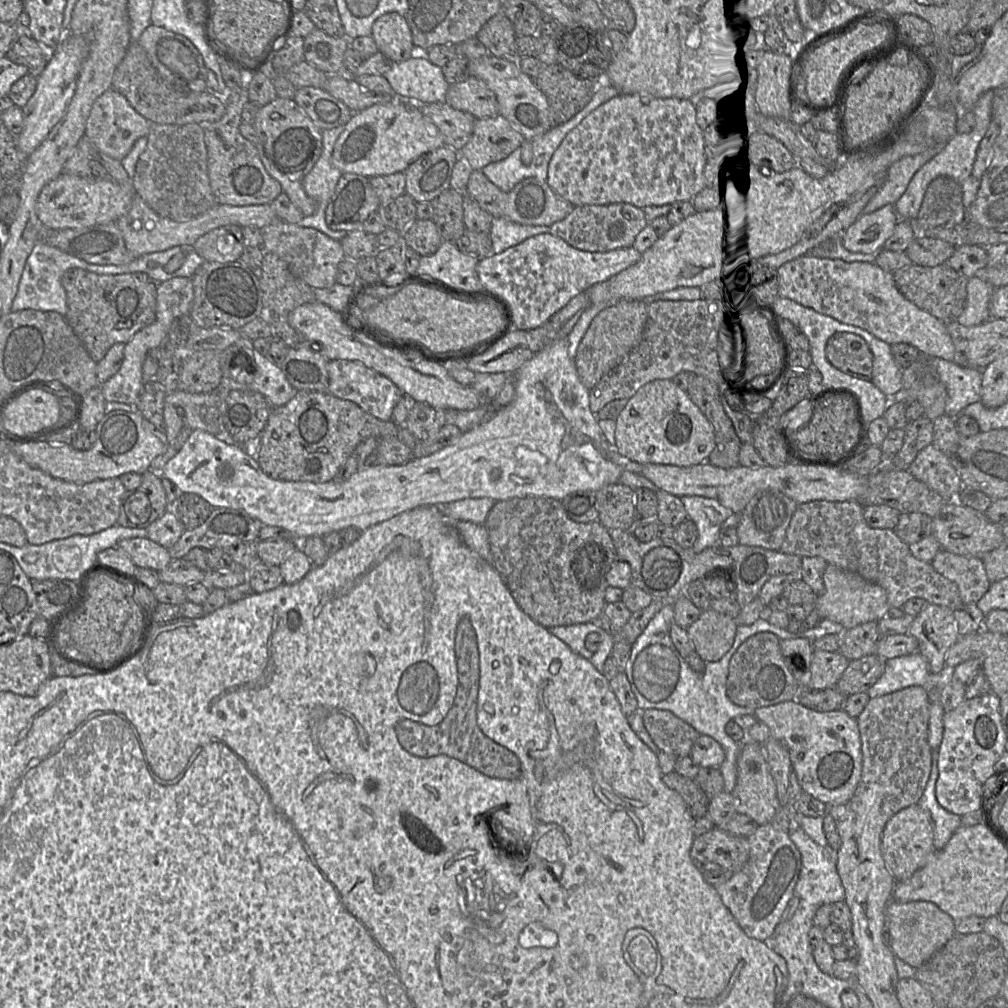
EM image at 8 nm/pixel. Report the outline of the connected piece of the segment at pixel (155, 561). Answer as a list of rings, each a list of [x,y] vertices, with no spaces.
[[[131,538],[119,542],[122,549],[139,568],[161,571],[172,561],[169,549],[166,549],[149,538]]]

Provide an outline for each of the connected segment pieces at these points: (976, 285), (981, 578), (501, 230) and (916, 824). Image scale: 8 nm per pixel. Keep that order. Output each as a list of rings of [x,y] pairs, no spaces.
[[[976,276],[969,278],[966,307],[956,321],[963,326],[971,327],[991,319],[990,300],[994,290],[993,286]]]
[[[940,549],[931,565],[939,574],[956,584],[964,604],[976,604],[990,587],[991,583],[980,558]]]
[[[494,217],[489,235],[493,253],[498,254],[530,237],[549,232],[550,226],[525,225],[505,218]]]
[[[918,803],[910,805],[893,815],[886,823],[881,837],[881,853],[887,869],[895,881],[909,879],[937,851],[934,848],[933,820],[929,811]]]

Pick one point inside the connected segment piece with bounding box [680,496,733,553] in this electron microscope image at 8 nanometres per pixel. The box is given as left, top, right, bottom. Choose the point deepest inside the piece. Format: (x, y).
(708, 514)

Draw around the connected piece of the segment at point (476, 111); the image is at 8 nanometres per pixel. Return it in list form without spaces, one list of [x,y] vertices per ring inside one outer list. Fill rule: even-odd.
[[[474,76],[450,85],[446,103],[473,115],[476,119],[499,115],[499,104],[495,93],[483,80]]]

